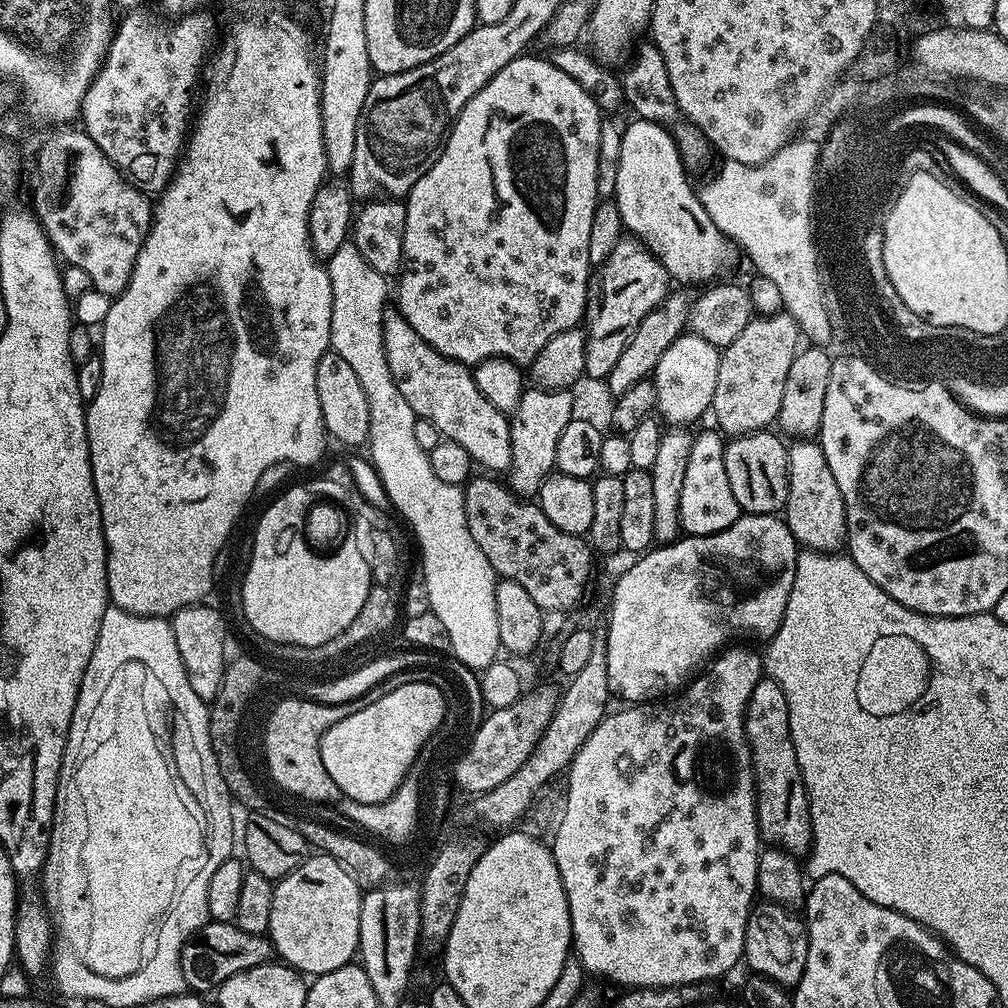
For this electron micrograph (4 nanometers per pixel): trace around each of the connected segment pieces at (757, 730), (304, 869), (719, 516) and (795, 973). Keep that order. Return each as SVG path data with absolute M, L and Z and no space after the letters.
M761 678L754 686L754 690L748 699L748 709L744 712L744 732L748 736L748 745L752 751L752 777L756 780L756 821L760 827L760 839L765 845L773 848L780 848L794 857L804 858L809 855L812 846L812 819L808 809L808 791L804 785L804 779L798 766L798 758L794 754L794 742L790 738L790 710L786 706L786 694L777 680L771 678Z
M312 854L298 865L290 874L286 874L280 880L275 881L272 889L272 901L270 902L270 926L267 930L267 937L272 942L275 955L279 957L283 963L289 968L295 968L301 974L307 974L309 977L315 978L326 974L330 970L338 970L342 966L353 963L354 957L357 955L360 946L360 901L362 899L362 889L360 885L354 882L354 878L347 870L341 866L332 856L323 854Z
M711 431L695 433L690 462L686 462L686 478L682 481L680 526L690 536L718 534L742 515L738 498L734 498L734 490L730 490L730 478L726 478L725 437L719 431Z
M760 902L748 913L746 938L744 939L743 963L749 964L751 971L758 976L773 980L781 986L794 986L806 970L808 953L808 929L795 911L781 906Z

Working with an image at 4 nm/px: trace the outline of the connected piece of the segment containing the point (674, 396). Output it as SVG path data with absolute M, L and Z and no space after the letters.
M682 334L658 358L658 366L650 379L656 387L656 407L659 419L668 426L692 426L700 415L712 406L714 386L718 386L718 366L721 349L705 338Z

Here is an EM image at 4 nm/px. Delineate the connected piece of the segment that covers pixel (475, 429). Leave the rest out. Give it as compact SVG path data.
M399 310L384 313L384 349L386 362L390 362L390 374L394 374L394 386L398 386L402 398L410 402L410 410L414 410L416 417L434 422L441 437L458 442L479 467L481 464L489 468L492 474L507 473L512 465L509 417L486 402L474 382L472 368L431 348Z

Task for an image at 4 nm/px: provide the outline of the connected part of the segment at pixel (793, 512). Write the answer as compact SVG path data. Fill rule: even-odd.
M796 442L788 450L788 500L782 509L783 519L792 531L797 545L808 550L835 553L845 543L846 514L842 490L830 474L826 454L816 442ZM796 444L796 445L795 445Z

